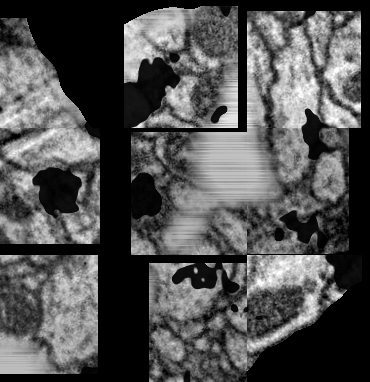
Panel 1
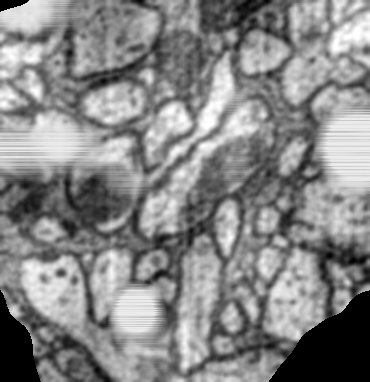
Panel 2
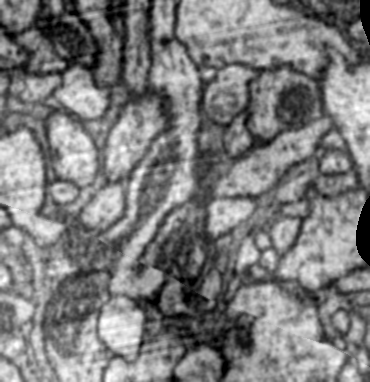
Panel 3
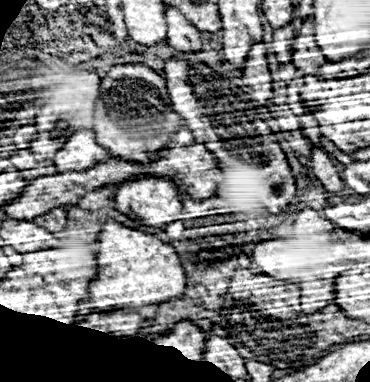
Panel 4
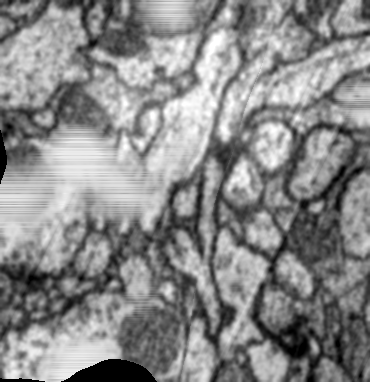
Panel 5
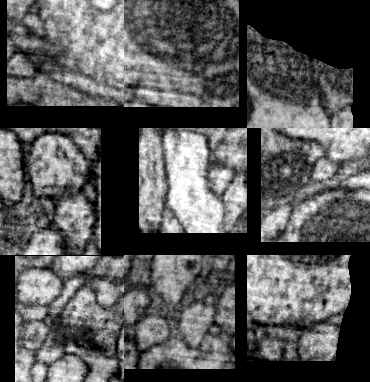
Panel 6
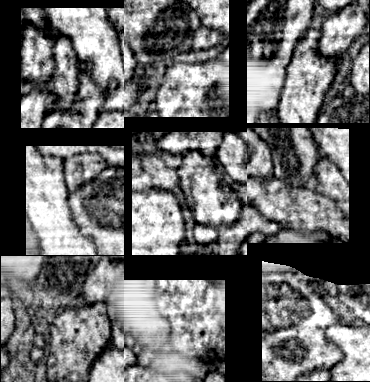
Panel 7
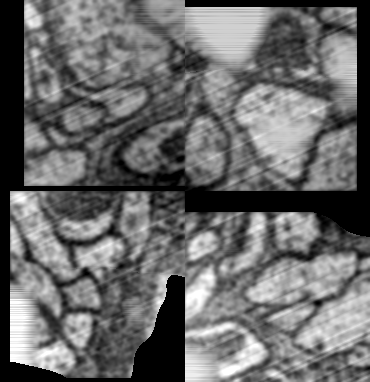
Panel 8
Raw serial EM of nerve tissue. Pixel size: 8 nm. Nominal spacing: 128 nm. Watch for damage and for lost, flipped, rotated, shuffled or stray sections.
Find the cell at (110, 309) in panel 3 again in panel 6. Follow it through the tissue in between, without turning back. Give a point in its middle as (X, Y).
(66, 377)

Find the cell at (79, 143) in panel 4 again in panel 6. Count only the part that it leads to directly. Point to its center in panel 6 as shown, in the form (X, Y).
(56, 165)

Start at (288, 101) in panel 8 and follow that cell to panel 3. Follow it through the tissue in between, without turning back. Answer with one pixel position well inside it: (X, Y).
(6, 174)

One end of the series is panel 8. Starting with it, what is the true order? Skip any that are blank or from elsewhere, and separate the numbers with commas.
8, 4, 2, 3, 1, 7, 5, 6

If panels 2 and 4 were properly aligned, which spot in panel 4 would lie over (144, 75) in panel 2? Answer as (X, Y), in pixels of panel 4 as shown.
(168, 237)

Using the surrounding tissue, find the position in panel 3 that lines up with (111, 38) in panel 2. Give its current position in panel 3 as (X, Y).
(23, 176)

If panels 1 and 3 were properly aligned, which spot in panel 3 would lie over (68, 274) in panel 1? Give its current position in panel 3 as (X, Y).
(355, 124)

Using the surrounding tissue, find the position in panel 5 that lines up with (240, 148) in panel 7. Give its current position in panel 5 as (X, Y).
(270, 122)

